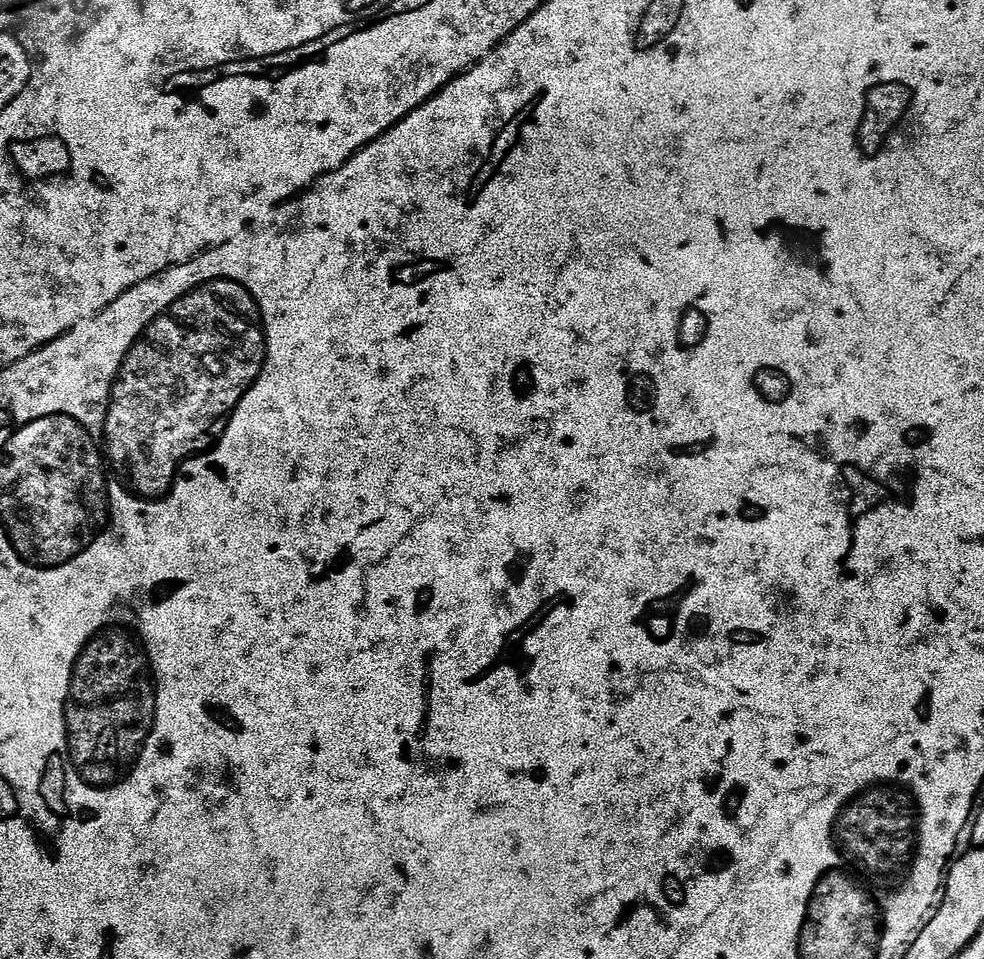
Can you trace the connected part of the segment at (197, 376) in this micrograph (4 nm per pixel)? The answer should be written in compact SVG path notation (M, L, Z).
M213 280L209 283L193 288L188 295L174 302L164 315L158 317L137 340L136 345L128 352L124 365L120 368L120 375L112 386L112 399L108 401L108 417L104 423L104 442L106 455L113 472L120 477L122 490L126 490L138 503L144 506L167 506L168 500L176 496L176 487L184 476L184 468L196 460L202 460L207 455L221 453L220 440L233 429L233 423L240 419L245 400L260 385L260 375L264 369L264 358L268 352L268 341L264 339L264 319L256 299L245 288L233 280Z

